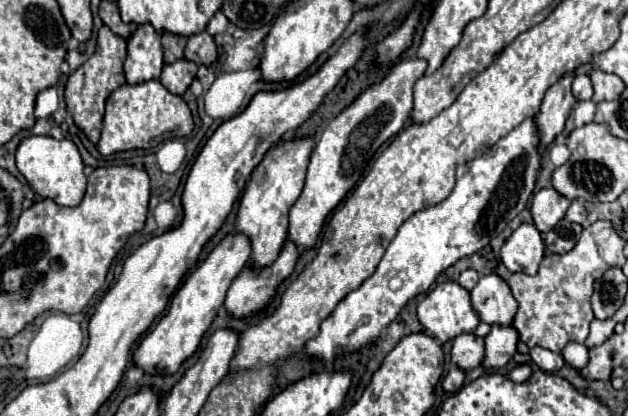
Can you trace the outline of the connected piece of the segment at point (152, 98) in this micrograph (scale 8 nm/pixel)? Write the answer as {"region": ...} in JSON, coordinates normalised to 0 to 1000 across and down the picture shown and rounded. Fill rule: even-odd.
{"region":[[[253,192],[228,197],[221,207],[196,202],[170,240],[170,264],[154,361],[164,375],[196,361],[234,361],[256,346],[260,337],[301,327],[307,317],[307,303],[311,303],[307,279],[295,240],[288,231],[272,226]]]}

